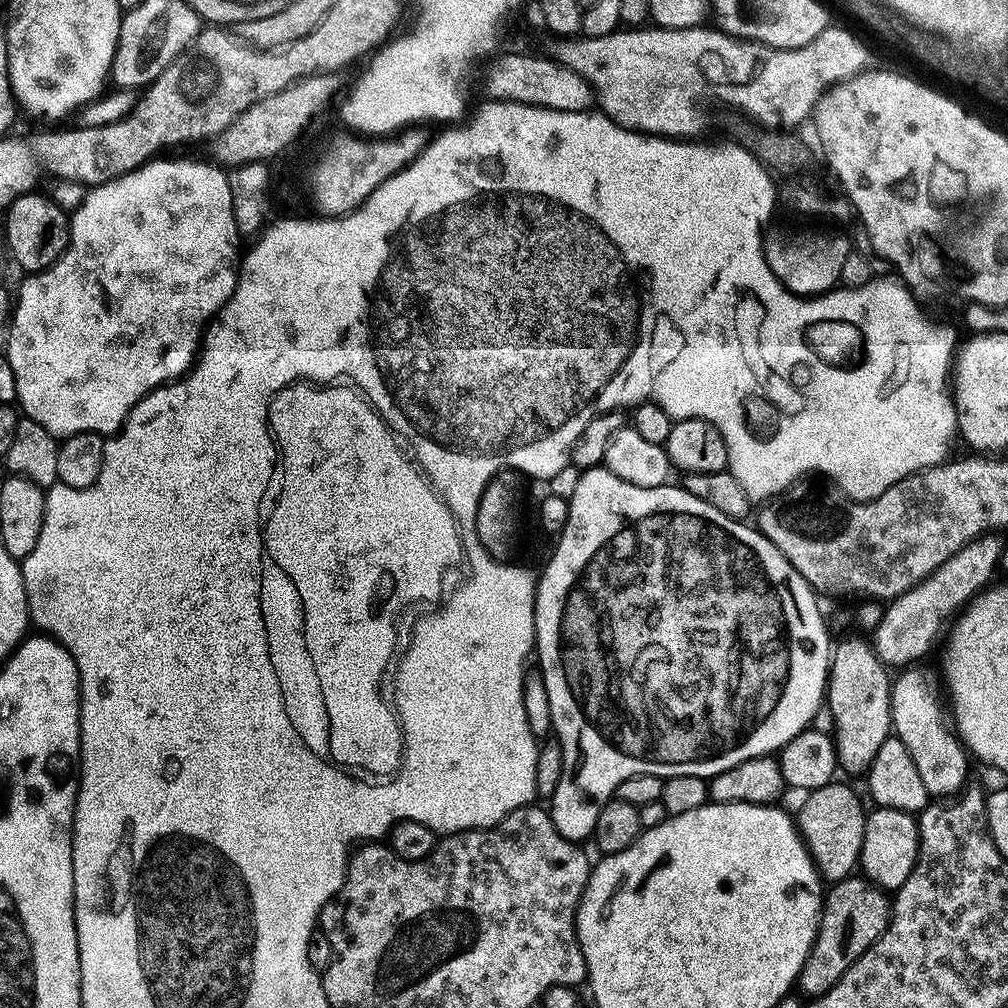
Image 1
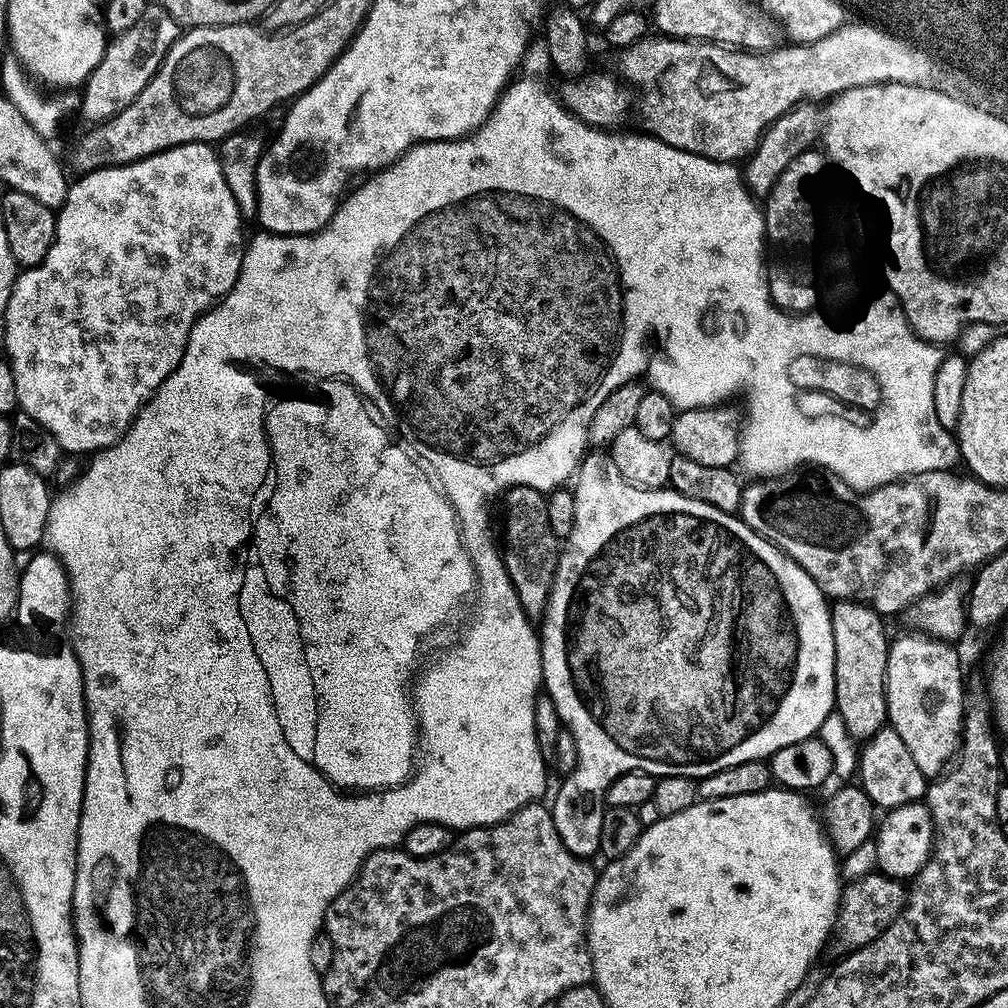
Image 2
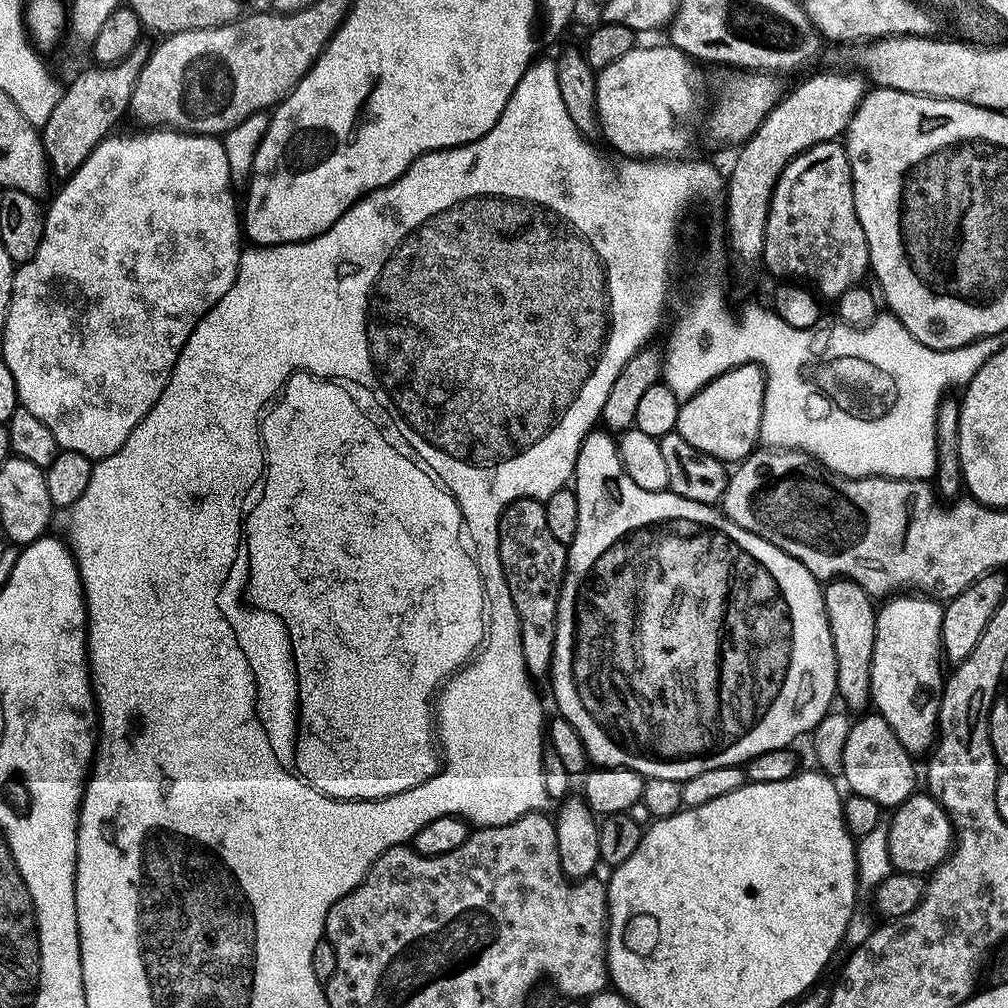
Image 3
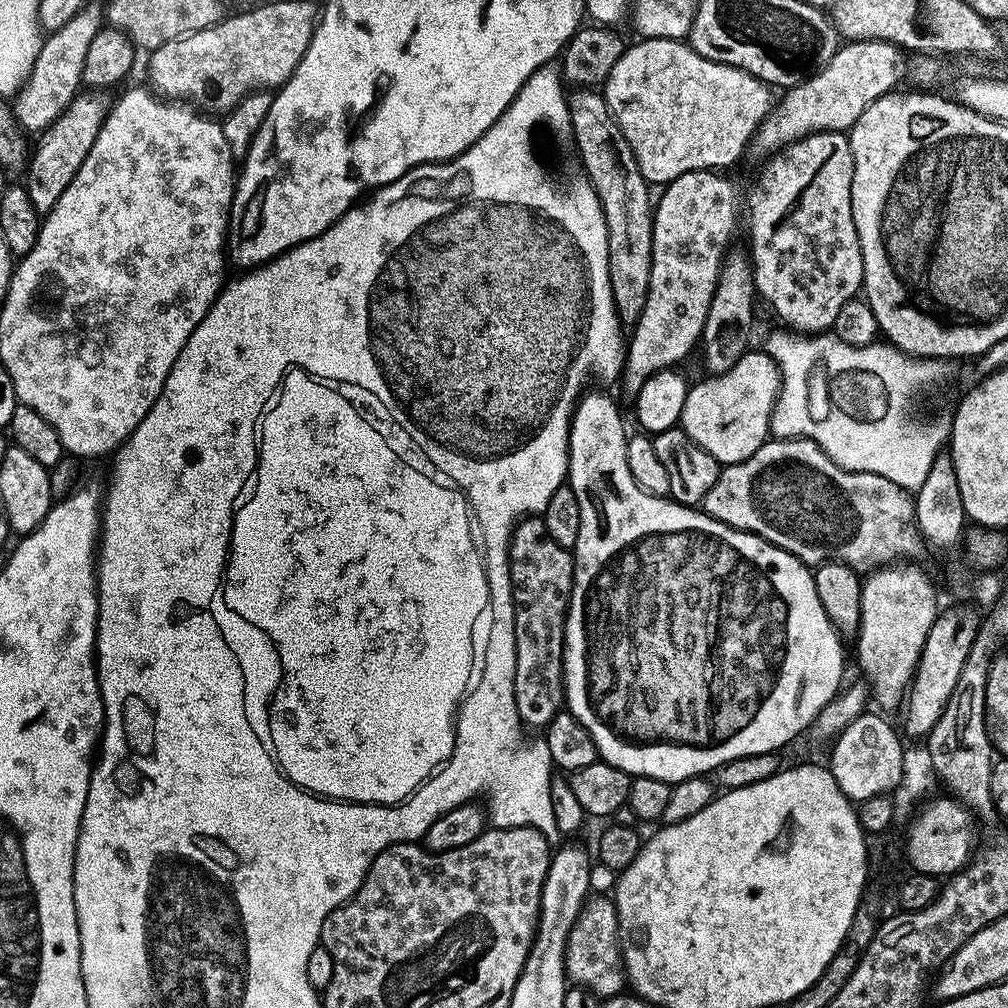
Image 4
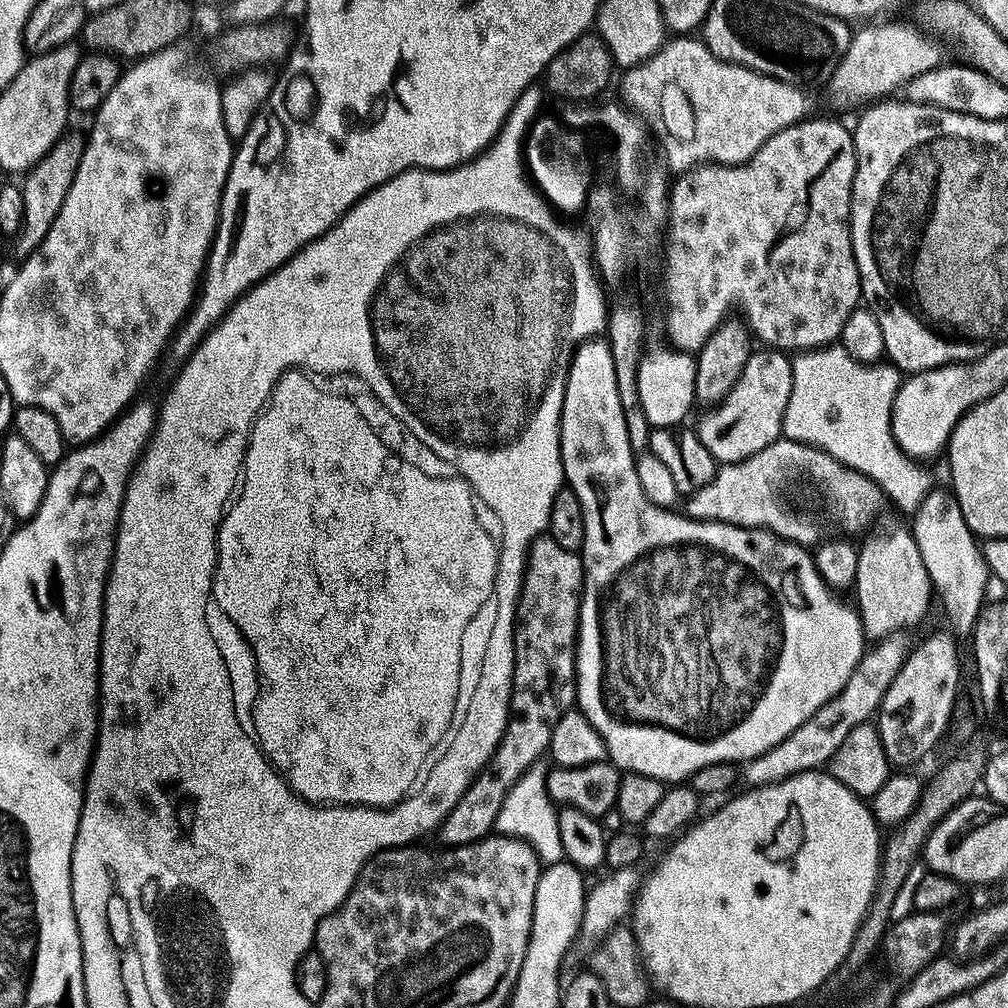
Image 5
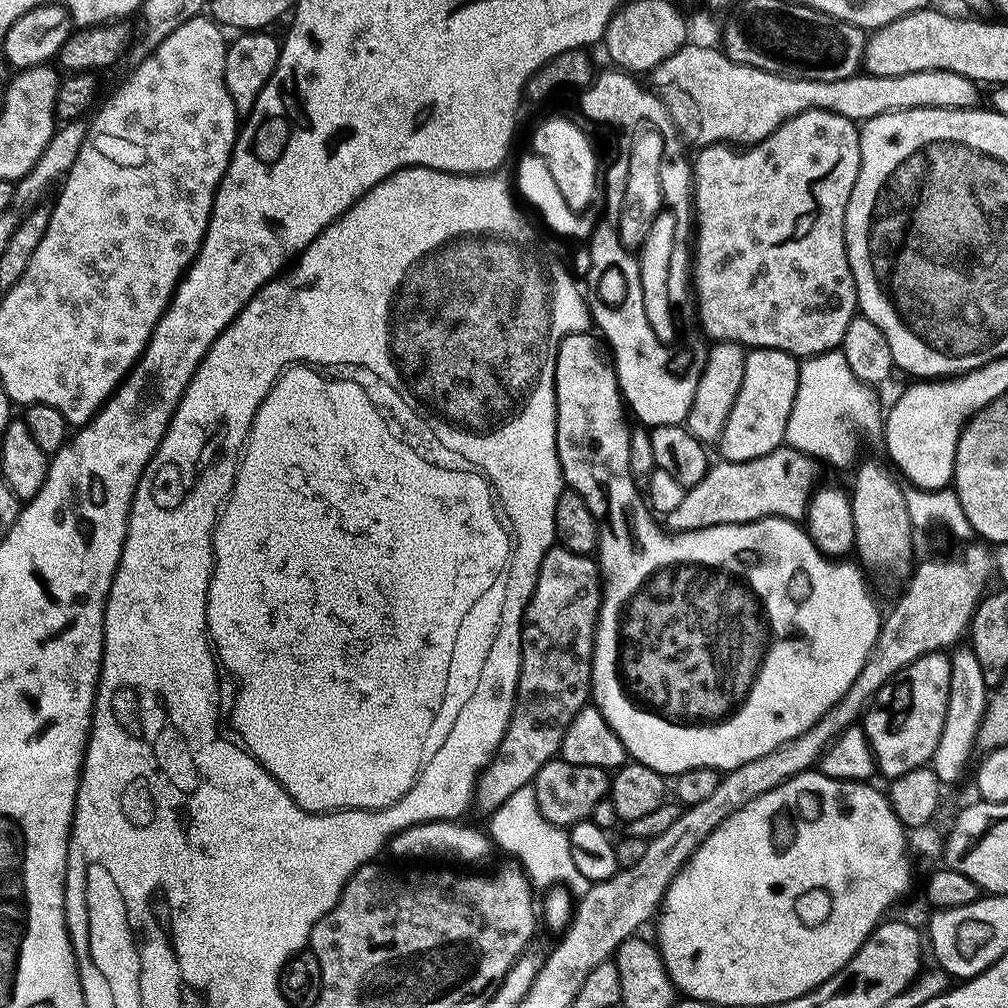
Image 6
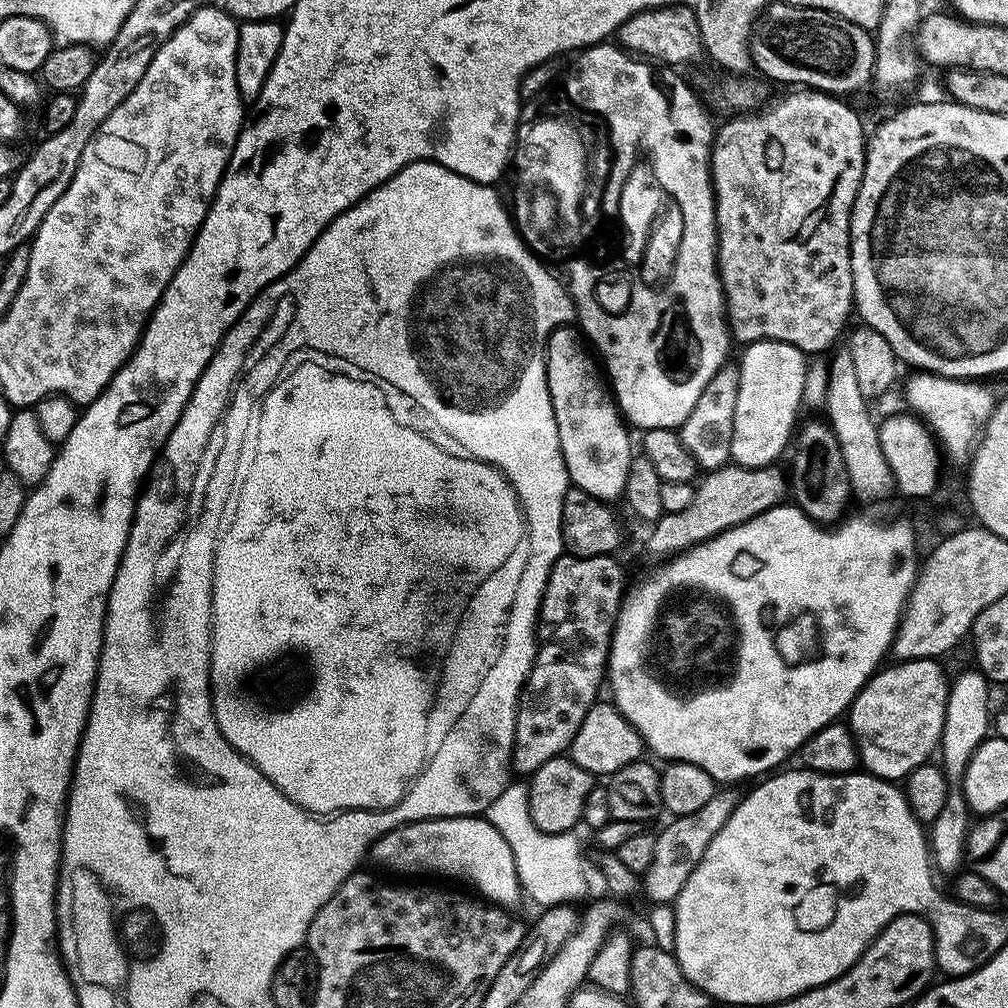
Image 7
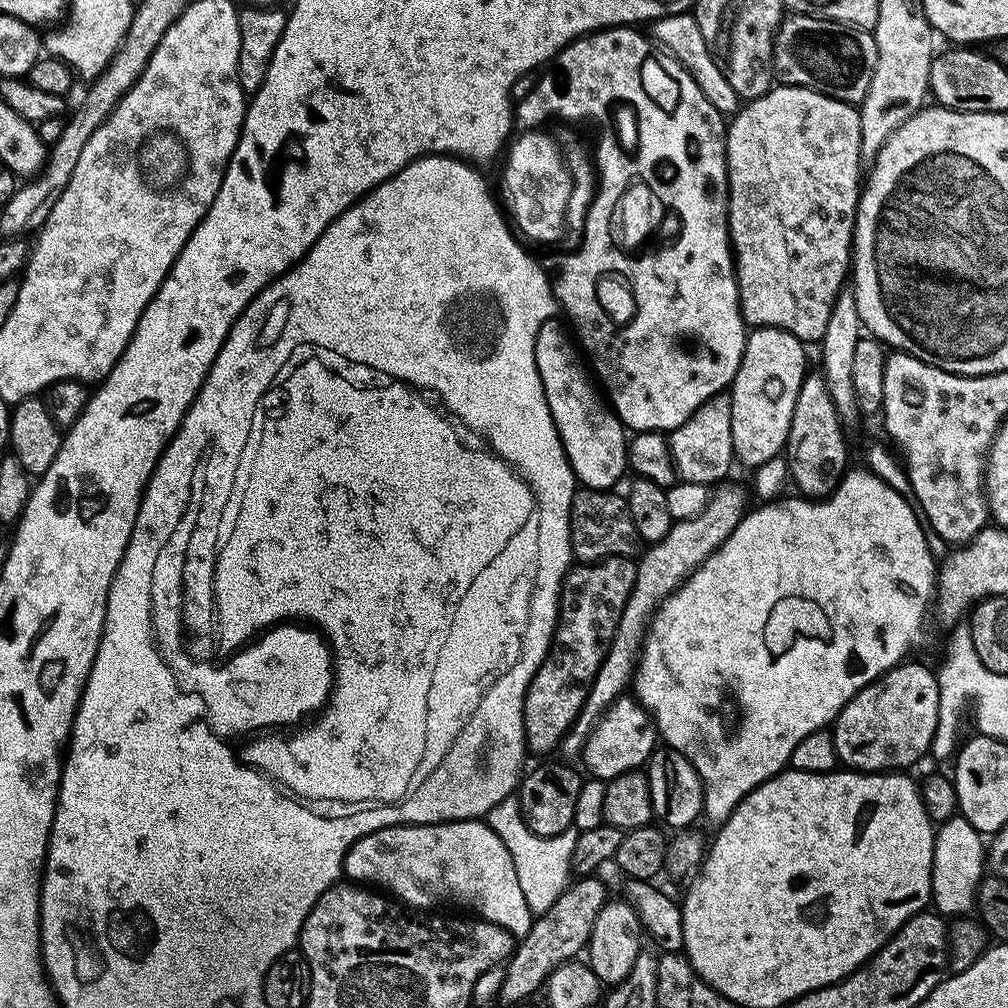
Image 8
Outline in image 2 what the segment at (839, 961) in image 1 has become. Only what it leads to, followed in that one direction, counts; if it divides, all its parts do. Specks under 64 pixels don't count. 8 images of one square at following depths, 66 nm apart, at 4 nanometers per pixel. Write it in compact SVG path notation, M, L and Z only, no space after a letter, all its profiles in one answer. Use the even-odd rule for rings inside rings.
M875 874L864 876L852 885L843 889L840 897L840 917L836 919L837 929L834 933L834 944L841 948L841 953L851 954L860 948L870 946L870 942L878 942L908 905L908 888L903 880L891 880L889 876Z

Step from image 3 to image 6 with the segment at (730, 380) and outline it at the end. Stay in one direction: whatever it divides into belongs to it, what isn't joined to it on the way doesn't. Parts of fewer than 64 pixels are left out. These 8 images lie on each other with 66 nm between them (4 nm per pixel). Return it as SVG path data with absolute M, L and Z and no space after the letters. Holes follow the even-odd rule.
M769 348L749 355L742 394L738 394L738 402L734 402L734 414L730 414L730 422L726 422L726 430L718 445L718 451L727 463L754 462L785 447L790 414L796 405L800 385L800 365L797 357Z

